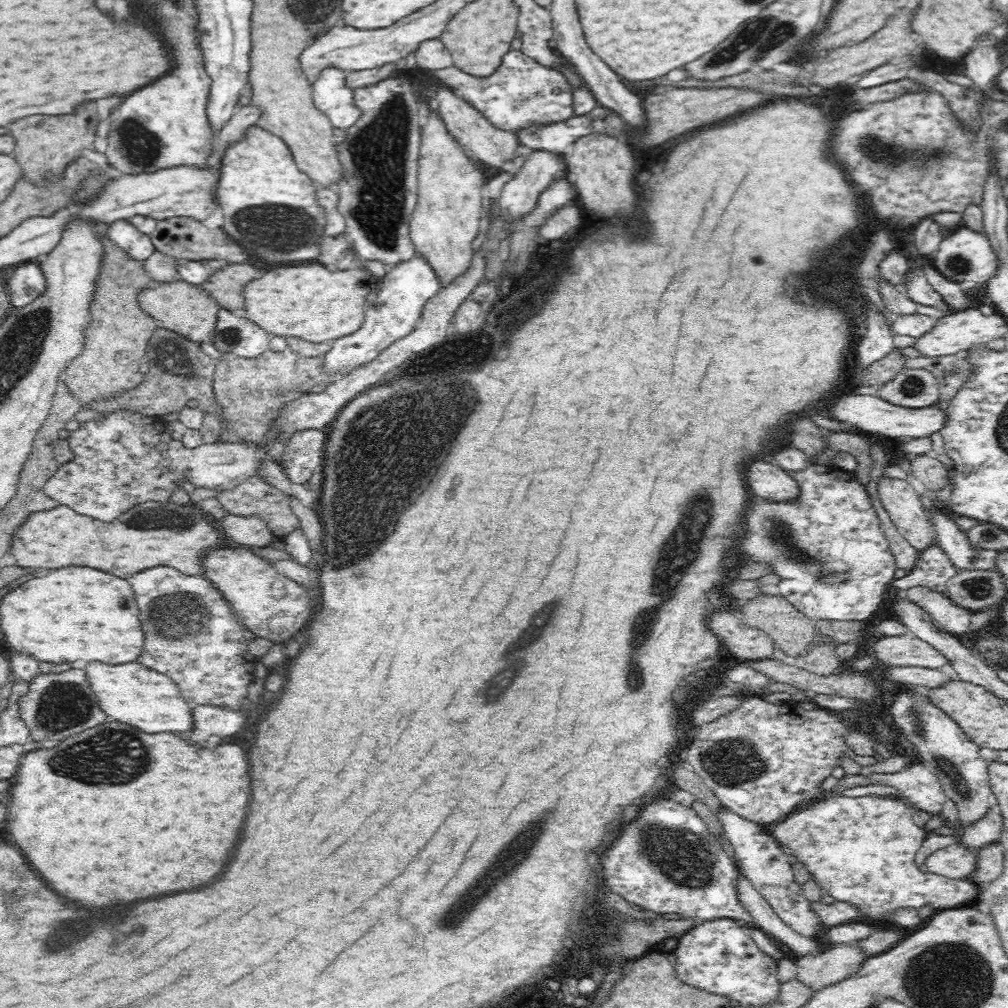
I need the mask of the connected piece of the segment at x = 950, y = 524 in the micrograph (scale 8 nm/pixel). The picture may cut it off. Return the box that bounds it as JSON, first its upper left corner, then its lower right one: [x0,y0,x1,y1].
[922,498,1000,569]

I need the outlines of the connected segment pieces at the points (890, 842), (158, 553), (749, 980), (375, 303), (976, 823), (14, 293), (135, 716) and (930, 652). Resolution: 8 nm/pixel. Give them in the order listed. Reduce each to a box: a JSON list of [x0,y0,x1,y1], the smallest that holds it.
[[771,795,980,921],[11,500,250,578],[673,917,781,1005],[320,255,440,379],[961,808,1003,849],[5,261,44,310],[85,662,192,734],[871,635,950,668]]

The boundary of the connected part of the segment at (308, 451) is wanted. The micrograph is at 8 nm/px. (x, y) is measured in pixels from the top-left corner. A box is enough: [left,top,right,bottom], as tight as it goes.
[276,429,326,484]

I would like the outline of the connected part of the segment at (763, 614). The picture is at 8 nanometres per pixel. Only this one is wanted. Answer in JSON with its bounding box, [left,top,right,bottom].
[740,594,816,657]

